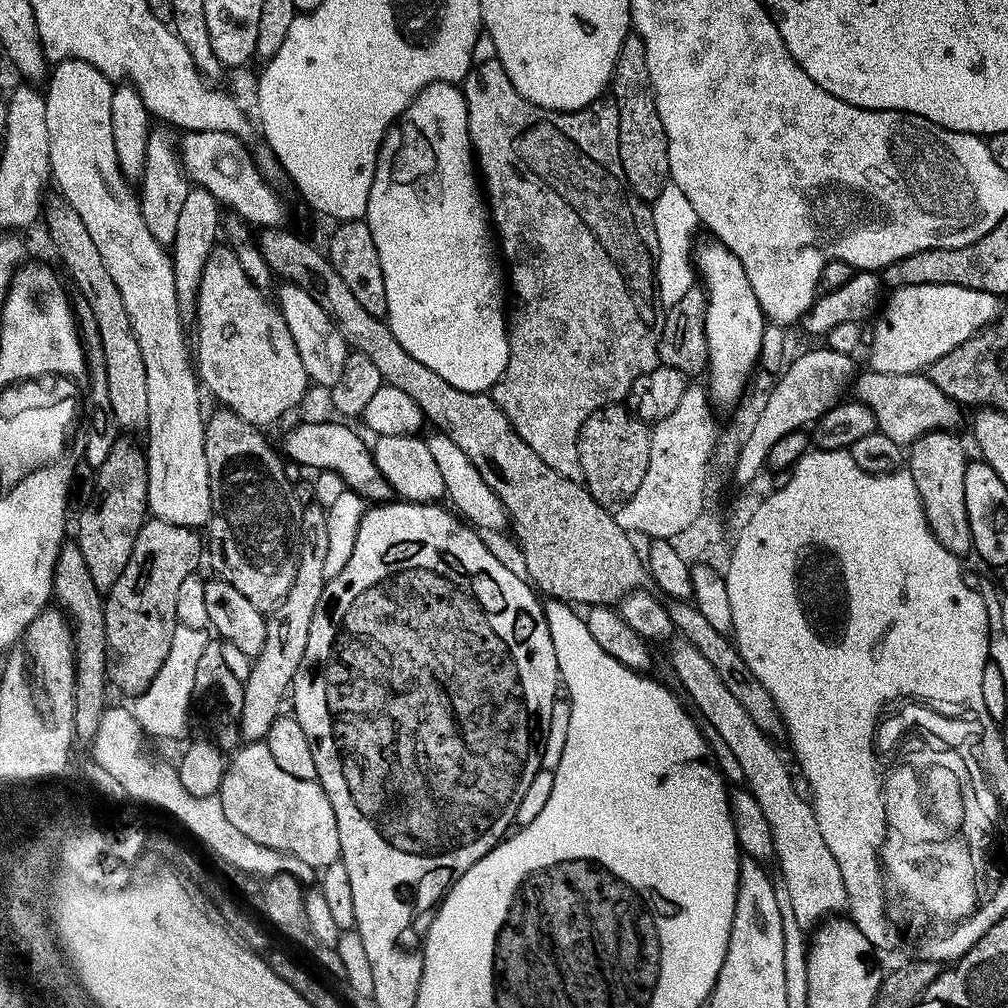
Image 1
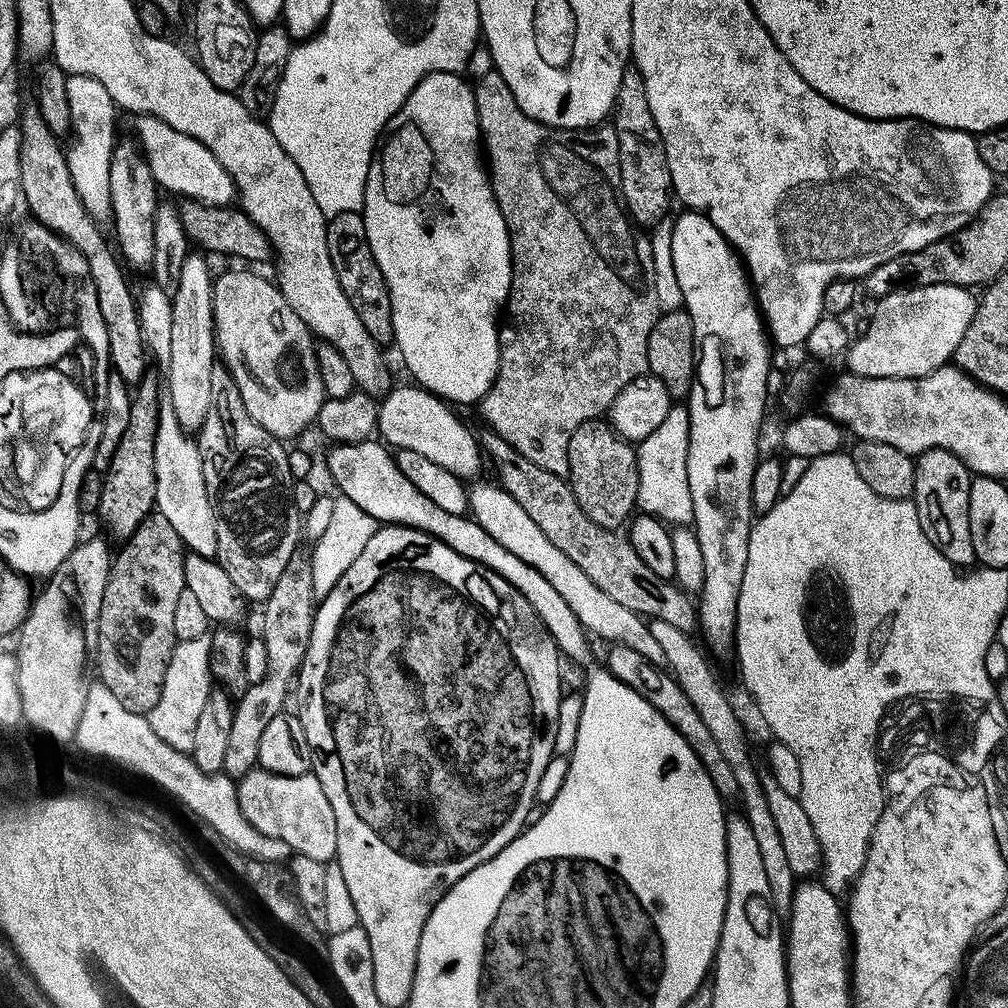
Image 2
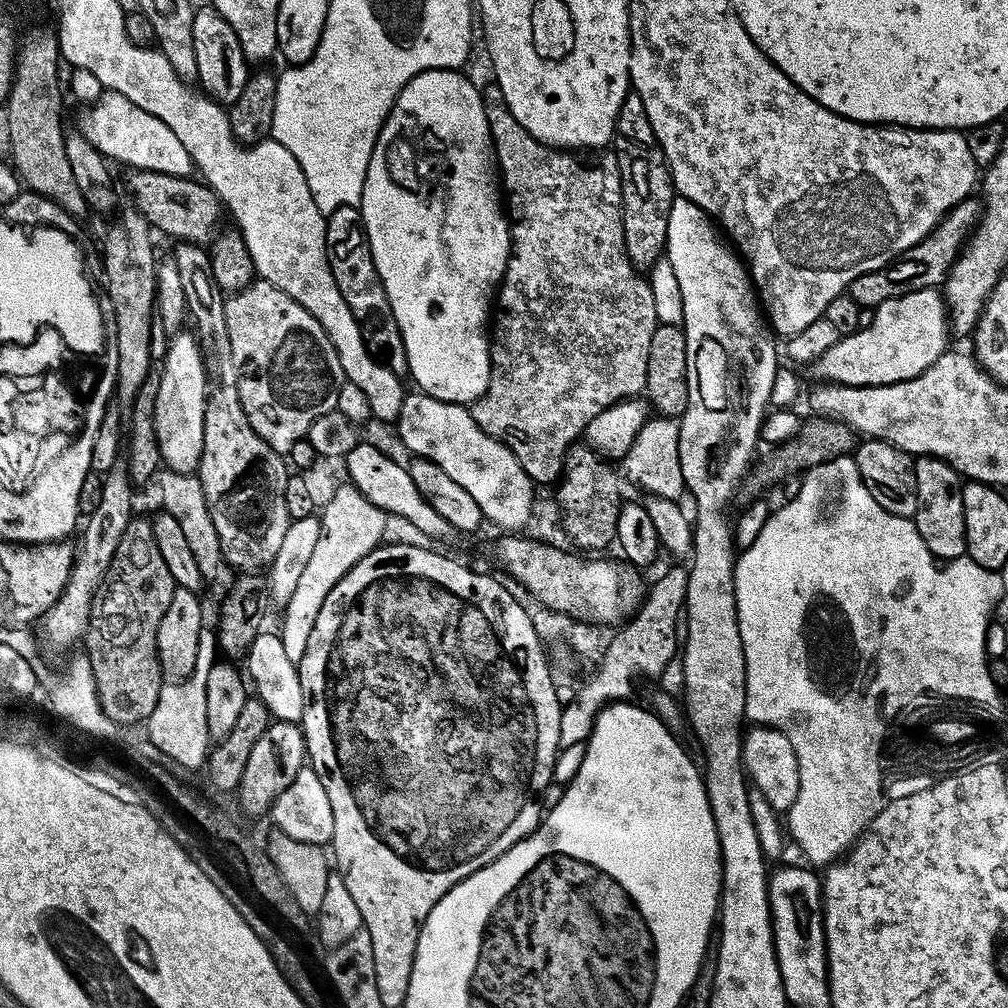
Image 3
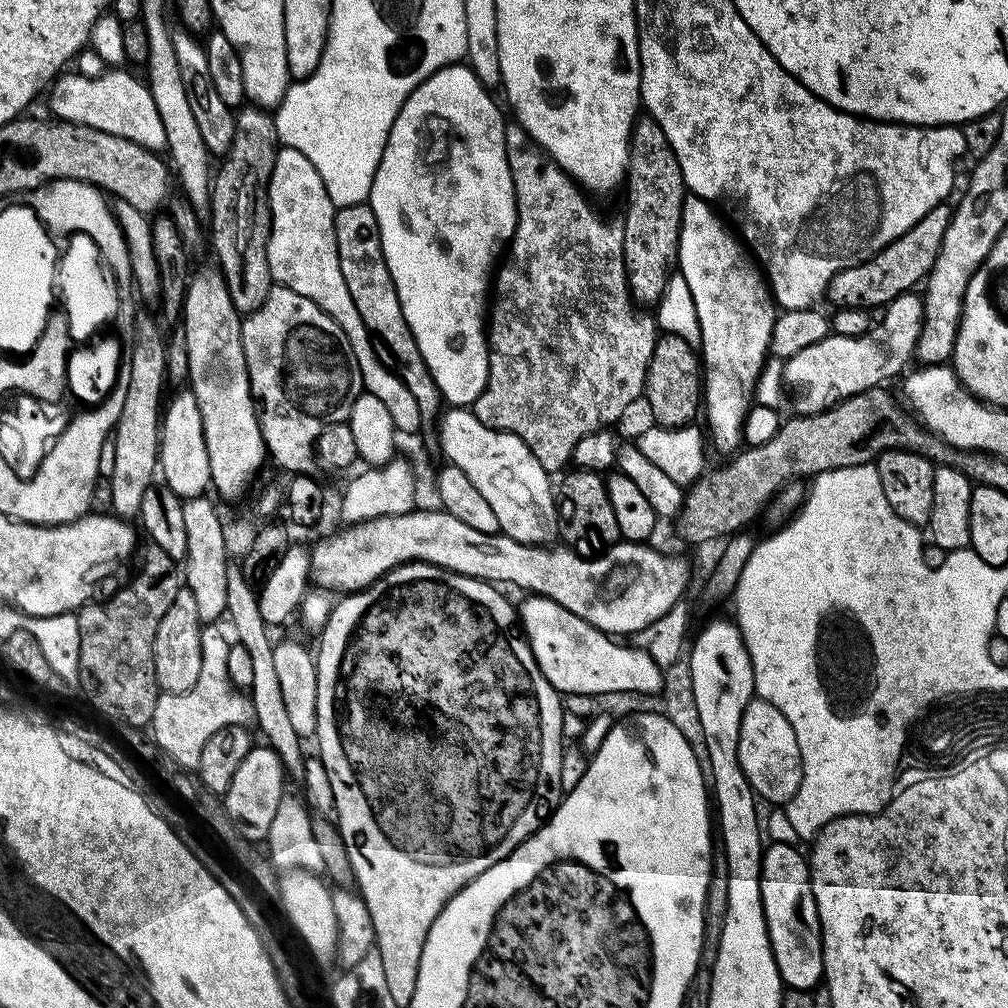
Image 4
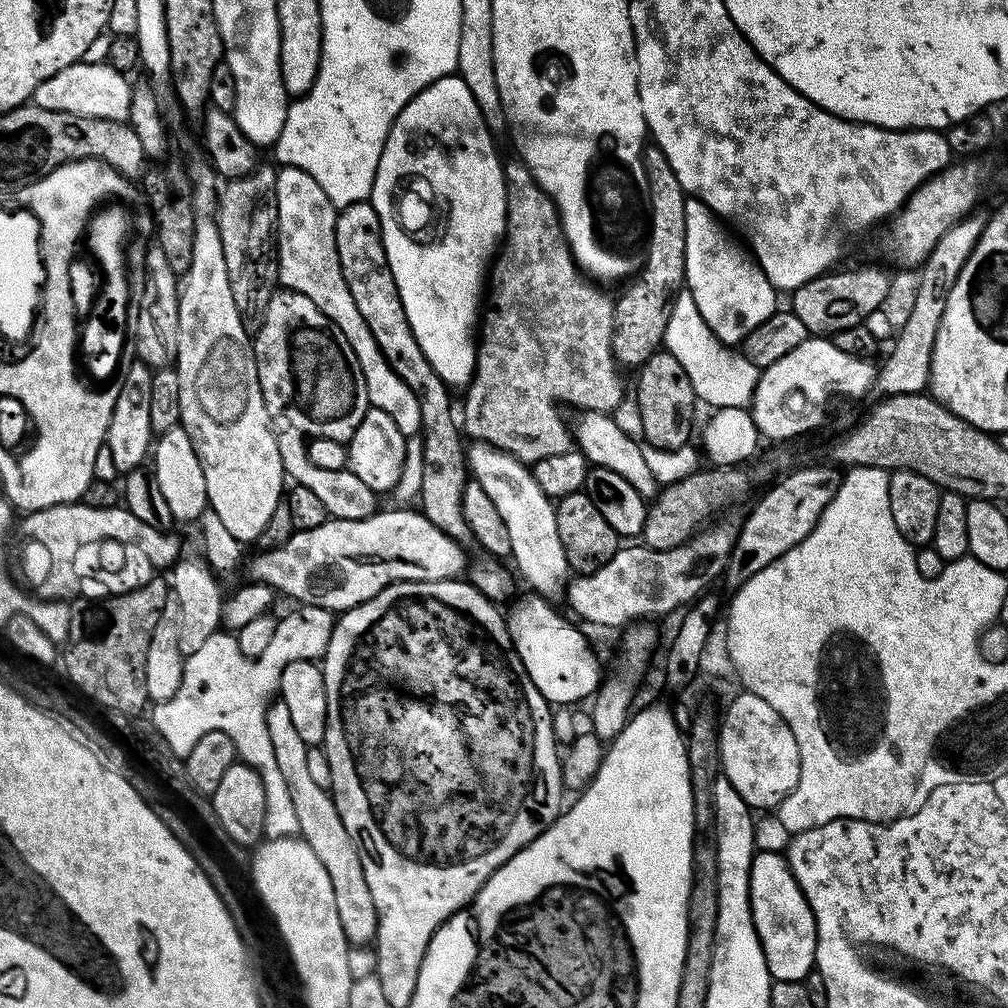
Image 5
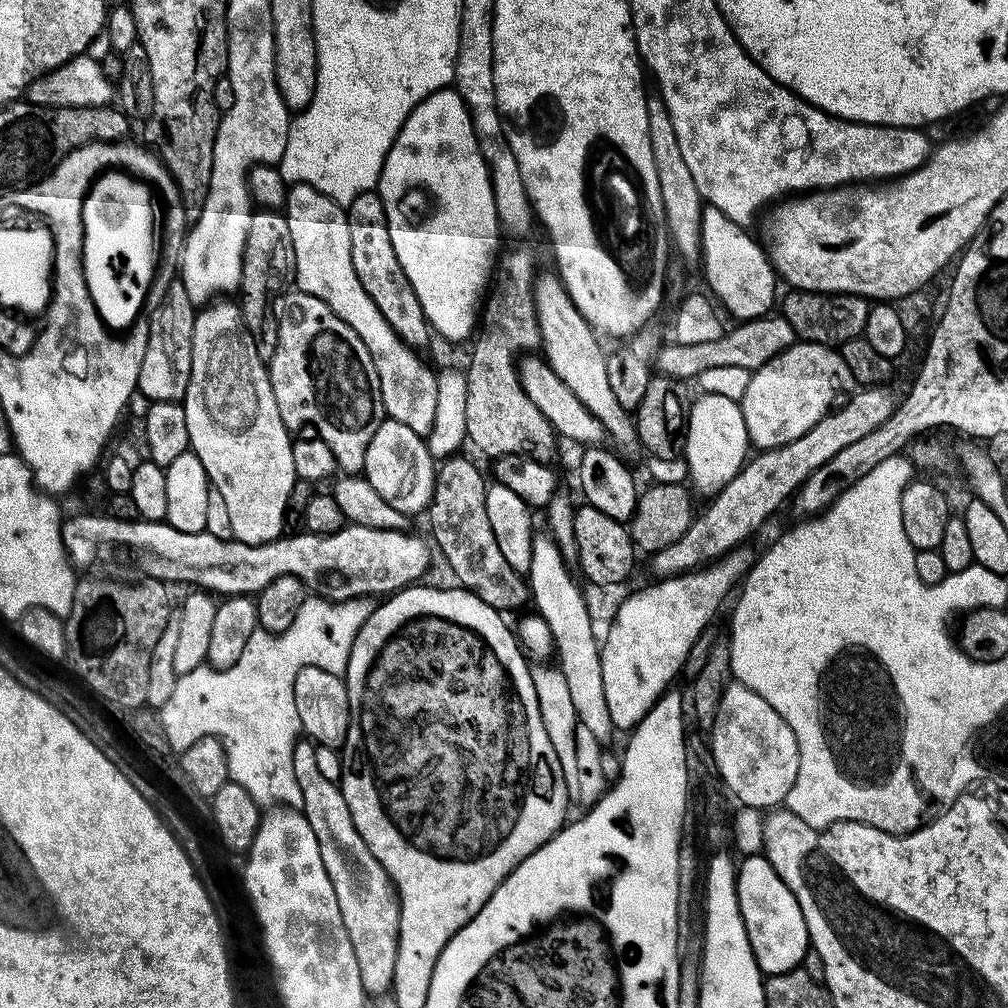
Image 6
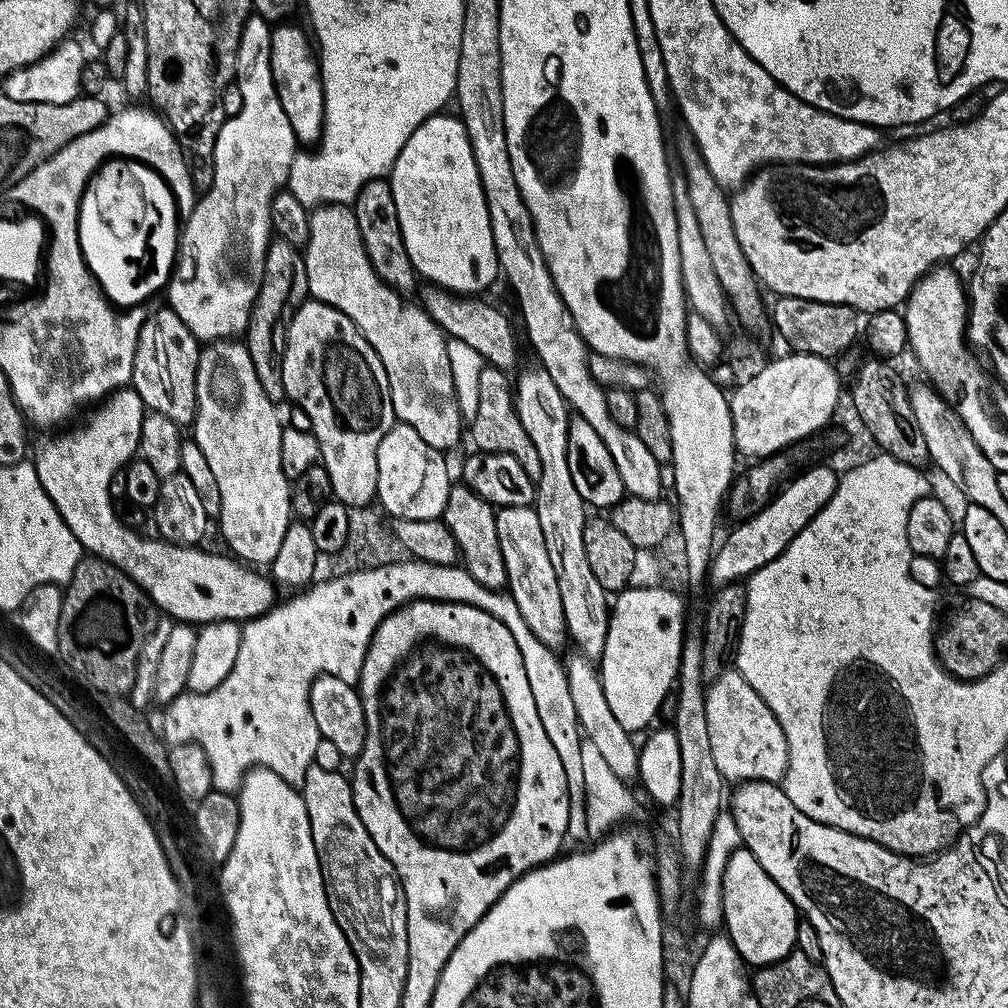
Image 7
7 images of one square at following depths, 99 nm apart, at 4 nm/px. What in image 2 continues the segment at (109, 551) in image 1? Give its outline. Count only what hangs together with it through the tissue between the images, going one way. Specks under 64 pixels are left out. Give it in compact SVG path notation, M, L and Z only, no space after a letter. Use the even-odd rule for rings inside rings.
M152 370L145 371L140 383L135 385L131 393L132 405L130 406L130 419L126 422L126 430L118 442L118 450L114 450L114 458L110 458L108 471L103 473L104 485L102 486L102 502L100 503L99 519L104 519L108 527L107 535L113 541L123 542L138 530L142 518L146 518L156 507L156 475L154 474L154 438L156 437L156 418L162 407L158 399L162 396L162 376Z

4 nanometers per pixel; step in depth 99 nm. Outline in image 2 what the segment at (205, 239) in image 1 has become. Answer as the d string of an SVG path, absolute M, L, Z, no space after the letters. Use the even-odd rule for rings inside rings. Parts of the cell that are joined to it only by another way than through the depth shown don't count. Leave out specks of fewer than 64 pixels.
M189 251L182 265L177 289L172 292L170 318L170 358L166 362L166 400L174 410L180 427L196 430L206 416L209 403L210 370L217 359L216 327L212 321L214 272L208 269L199 251Z

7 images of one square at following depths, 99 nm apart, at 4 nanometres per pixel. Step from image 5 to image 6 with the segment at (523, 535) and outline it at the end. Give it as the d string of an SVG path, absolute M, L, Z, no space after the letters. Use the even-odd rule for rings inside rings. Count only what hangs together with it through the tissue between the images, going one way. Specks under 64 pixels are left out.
M550 536L540 538L533 537L532 554L531 554L531 570L528 573L529 591L533 602L536 604L537 613L547 622L552 637L554 639L557 665L563 677L566 678L566 686L569 687L570 700L574 704L577 714L577 721L582 723L586 728L592 731L594 738L604 744L608 742L611 734L614 734L615 728L610 718L609 706L606 705L605 686L602 683L602 666L600 658L600 650L596 648L594 637L592 635L592 624L590 622L588 606L584 600L583 589L580 584L576 584L572 578L567 561L557 547L555 540Z

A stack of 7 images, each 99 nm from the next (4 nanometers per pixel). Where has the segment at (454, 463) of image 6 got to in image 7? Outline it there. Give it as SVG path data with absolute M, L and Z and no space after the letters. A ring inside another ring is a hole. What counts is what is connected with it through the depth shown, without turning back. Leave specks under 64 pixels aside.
M463 482L451 485L443 512L443 522L454 536L462 553L462 566L466 571L487 588L503 589L508 582L506 566L502 558L502 546L496 525L497 509L487 504L478 494L471 492Z

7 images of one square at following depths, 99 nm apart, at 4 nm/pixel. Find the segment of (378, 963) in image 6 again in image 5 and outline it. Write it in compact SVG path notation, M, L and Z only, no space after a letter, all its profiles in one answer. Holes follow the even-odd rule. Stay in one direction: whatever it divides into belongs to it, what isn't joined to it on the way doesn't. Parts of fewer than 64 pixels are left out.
M283 702L269 704L266 726L270 730L270 742L274 745L278 771L282 773L282 779L290 789L294 810L298 813L299 835L310 846L310 850L318 854L318 862L326 866L326 874L330 874L330 886L334 886L334 902L338 902L338 918L342 922L342 930L353 945L367 945L376 938L376 911L374 898L370 896L370 886L366 884L366 874L362 870L360 850L350 834L346 834L346 826L342 826L342 818L332 800L331 791L313 782L306 762L310 745L302 742L294 721L290 719L290 709Z

